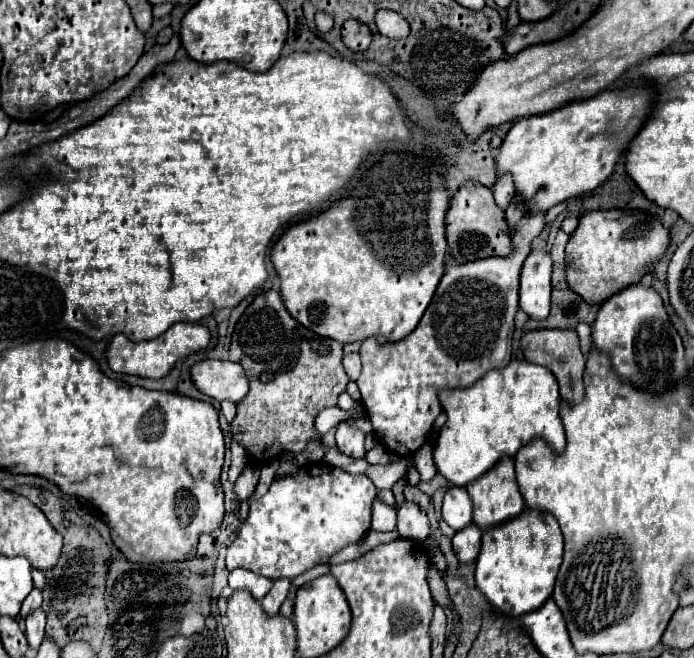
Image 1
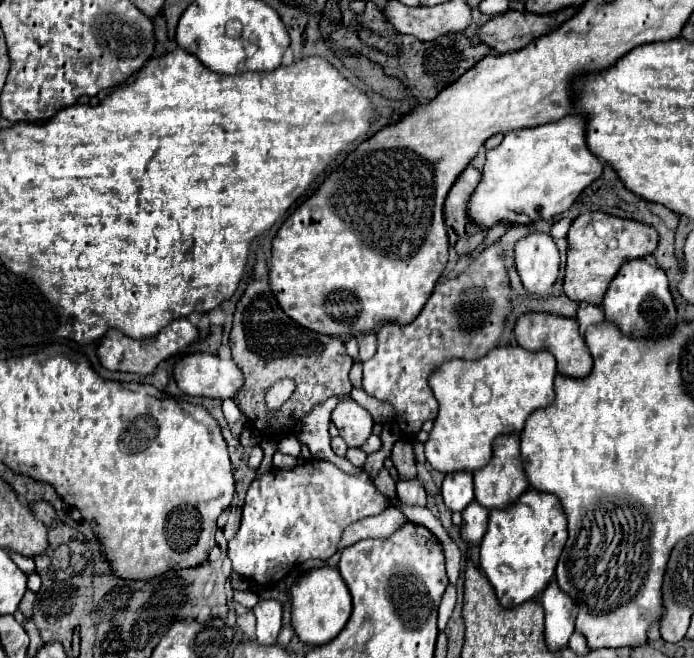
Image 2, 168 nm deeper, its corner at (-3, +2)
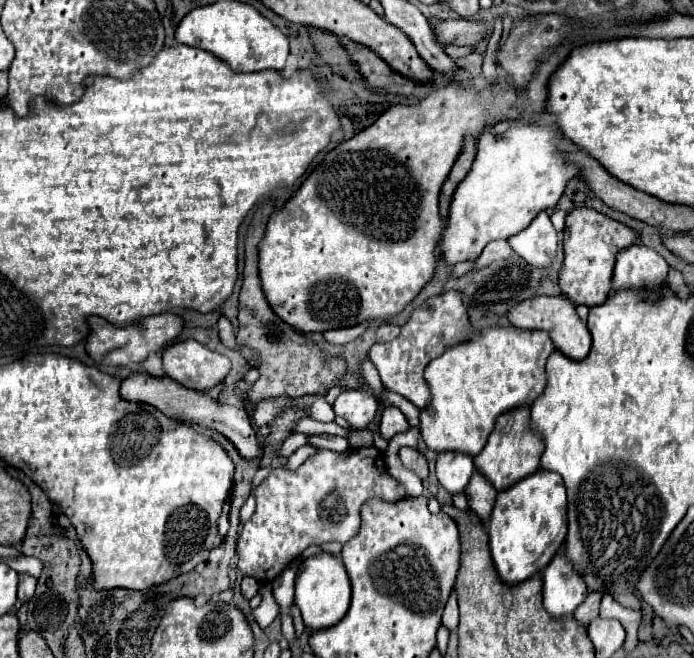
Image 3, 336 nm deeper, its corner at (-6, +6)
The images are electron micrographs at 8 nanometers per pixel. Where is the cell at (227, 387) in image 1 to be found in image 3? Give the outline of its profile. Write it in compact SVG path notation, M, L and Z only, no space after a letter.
M184 340L162 352L164 376L192 390L210 390L230 372L230 360L196 340Z

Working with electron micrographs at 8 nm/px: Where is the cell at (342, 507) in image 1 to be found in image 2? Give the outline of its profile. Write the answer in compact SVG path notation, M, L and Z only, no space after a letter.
M317 458L307 460L291 470L271 470L255 478L247 492L241 528L229 540L229 558L233 562L233 570L251 582L263 586L275 586L295 566L311 558L321 558L321 560L331 558L337 552L339 540L347 526L351 526L361 518L377 516L385 508L387 508L387 498L373 486L371 478L365 472L351 476L339 470L335 464Z

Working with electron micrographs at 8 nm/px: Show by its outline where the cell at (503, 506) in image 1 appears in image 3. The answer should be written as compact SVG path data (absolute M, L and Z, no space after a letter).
M518 406L496 418L496 426L494 426L484 450L474 458L474 464L492 482L492 486L496 490L506 490L506 486L510 486L538 470L542 452L544 452L542 436L538 436L530 428L530 408Z

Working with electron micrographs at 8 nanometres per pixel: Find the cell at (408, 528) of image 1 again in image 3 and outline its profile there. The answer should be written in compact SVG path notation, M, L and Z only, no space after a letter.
M400 448L398 452L402 464L408 468L408 470L414 470L420 478L426 478L428 476L428 462L426 462L426 456L422 452L418 452L416 448Z

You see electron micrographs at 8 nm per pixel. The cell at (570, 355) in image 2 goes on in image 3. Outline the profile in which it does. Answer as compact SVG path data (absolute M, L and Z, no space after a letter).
M534 296L534 298L528 298L528 300L516 304L514 308L510 308L510 312L506 316L512 326L524 328L524 330L534 330L534 328L546 330L550 334L554 346L572 360L582 360L590 352L590 346L592 346L590 332L588 332L586 324L578 318L576 306L566 296Z

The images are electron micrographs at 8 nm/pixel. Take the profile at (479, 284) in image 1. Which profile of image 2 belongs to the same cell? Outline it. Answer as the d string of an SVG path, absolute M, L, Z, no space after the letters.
M501 240L493 242L487 250L483 250L477 258L471 260L467 270L463 270L457 278L439 280L429 302L421 310L415 322L407 326L383 324L377 332L377 352L373 358L363 362L363 390L393 406L393 422L399 430L399 436L405 440L415 440L423 428L425 420L433 420L437 416L437 400L429 386L429 376L445 362L453 358L461 360L481 360L489 350L499 346L499 338L507 326L507 318L513 310L511 304L511 284L509 270L505 262L505 252Z

